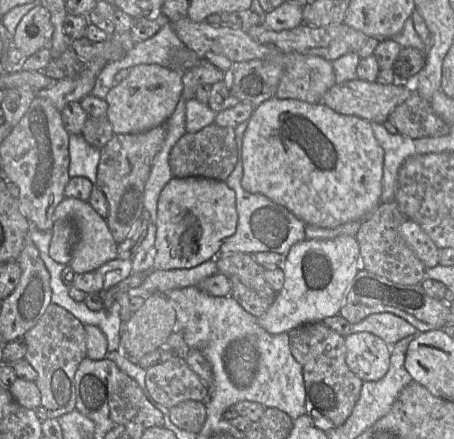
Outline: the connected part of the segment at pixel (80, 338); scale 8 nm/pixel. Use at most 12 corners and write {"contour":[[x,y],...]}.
{"contour":[[50,303],[25,333],[48,418],[76,407],[84,325]]}

